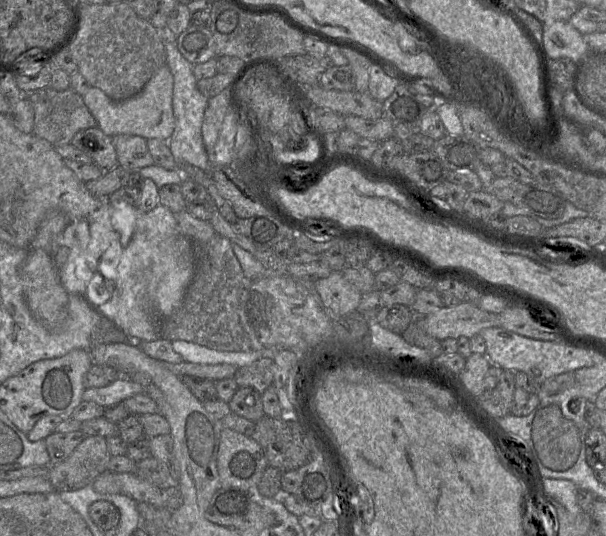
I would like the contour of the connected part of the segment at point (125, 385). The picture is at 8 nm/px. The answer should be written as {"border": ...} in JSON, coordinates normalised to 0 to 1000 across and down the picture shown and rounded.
{"border":[[[198,701],[172,722],[140,726],[135,748],[150,748],[177,761],[234,731],[236,724],[229,715],[210,701]]]}

